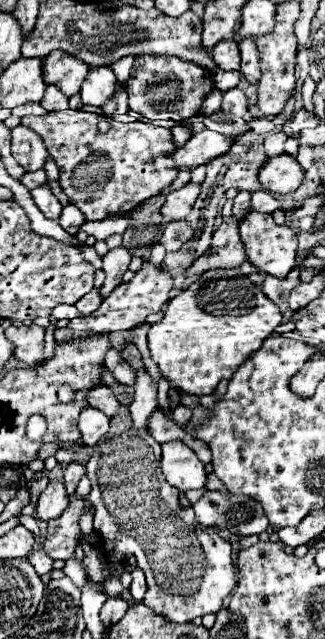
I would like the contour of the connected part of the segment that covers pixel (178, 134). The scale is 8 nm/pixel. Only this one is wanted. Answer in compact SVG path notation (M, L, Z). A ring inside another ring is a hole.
M174 125L170 131L172 131L172 141L176 147L182 147L190 139L190 133L182 125Z

